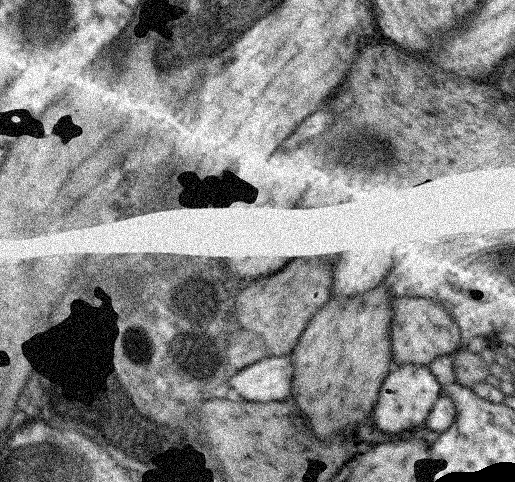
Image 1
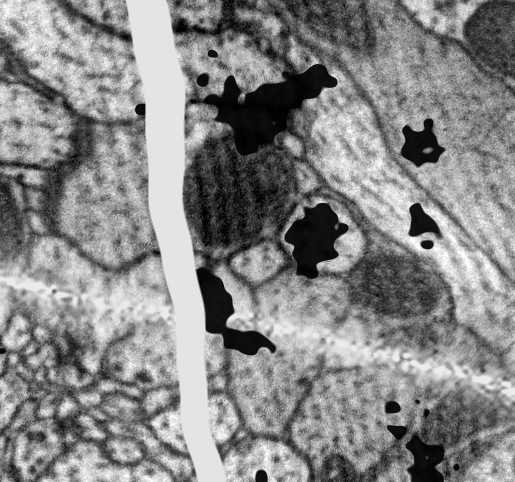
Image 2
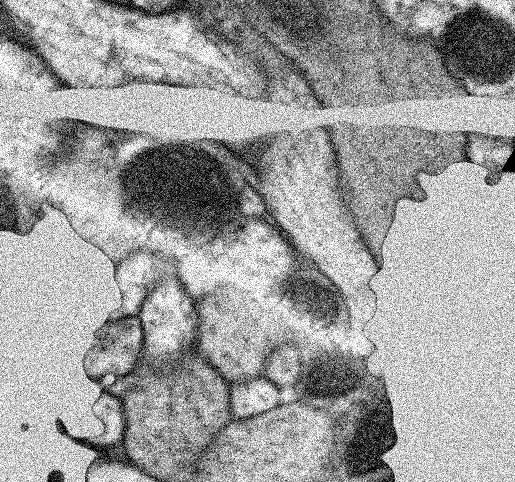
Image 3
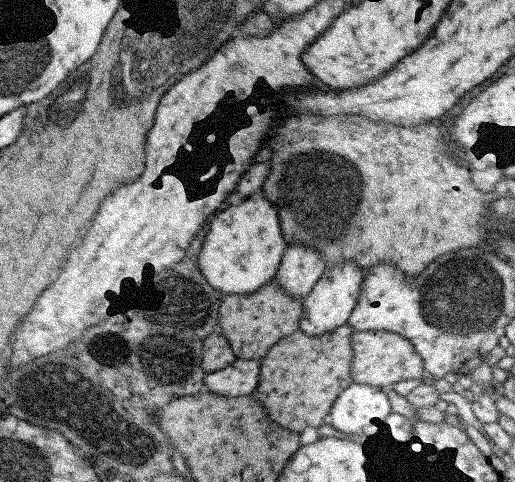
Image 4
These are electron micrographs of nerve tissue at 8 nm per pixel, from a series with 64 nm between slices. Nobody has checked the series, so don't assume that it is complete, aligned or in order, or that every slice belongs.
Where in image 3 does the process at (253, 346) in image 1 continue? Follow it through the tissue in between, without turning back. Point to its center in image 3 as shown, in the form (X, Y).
(282, 366)

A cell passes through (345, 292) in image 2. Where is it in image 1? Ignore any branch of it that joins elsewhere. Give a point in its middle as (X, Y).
(280, 307)

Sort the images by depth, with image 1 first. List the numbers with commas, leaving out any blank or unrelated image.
1, 4, 2, 3

